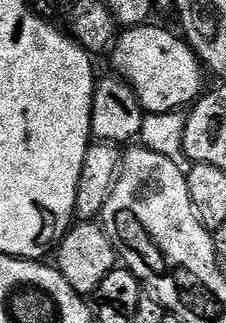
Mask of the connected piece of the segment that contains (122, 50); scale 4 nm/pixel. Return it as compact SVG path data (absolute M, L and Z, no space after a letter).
M144 25L142 27L128 27L118 32L117 38L110 48L111 55L110 70L120 79L124 79L137 93L137 101L141 104L147 115L160 115L170 111L183 111L190 108L204 94L203 75L205 68L199 61L187 40L182 34L170 31L167 27L151 27Z

